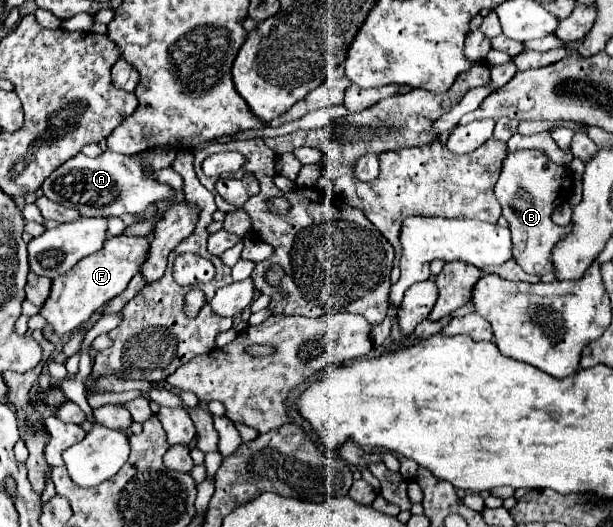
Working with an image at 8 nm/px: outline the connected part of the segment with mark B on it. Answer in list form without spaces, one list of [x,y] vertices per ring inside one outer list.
[[[542,150],[508,152],[494,194],[502,206],[504,218],[510,222],[514,258],[528,274],[544,276],[554,270],[552,250],[562,238],[572,232],[572,224],[558,226],[552,222],[552,212],[572,194],[572,176],[568,168],[554,164]]]

